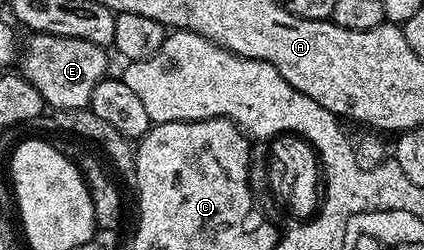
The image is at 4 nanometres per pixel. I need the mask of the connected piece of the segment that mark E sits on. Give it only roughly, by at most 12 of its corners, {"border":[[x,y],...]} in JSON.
{"border":[[34,32],[19,72],[53,110],[89,108],[106,49]]}

